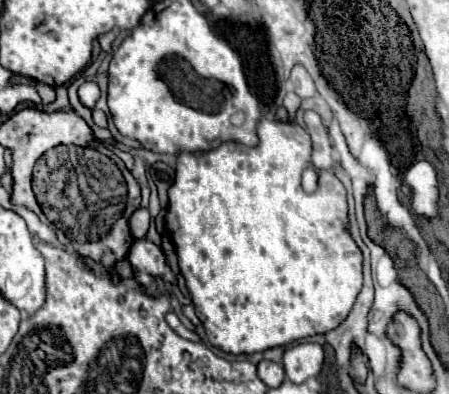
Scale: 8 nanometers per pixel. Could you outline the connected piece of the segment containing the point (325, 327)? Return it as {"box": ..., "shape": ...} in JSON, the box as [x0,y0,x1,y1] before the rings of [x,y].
{"box":[167,119,363,355],"shape":[[[261,119],[257,127],[259,145],[247,147],[241,143],[221,143],[217,149],[211,149],[209,153],[181,153],[177,157],[177,177],[175,183],[169,189],[169,213],[167,213],[167,227],[179,257],[179,267],[185,277],[185,285],[191,293],[195,313],[199,321],[205,327],[207,339],[213,347],[241,355],[241,353],[261,353],[273,347],[281,347],[287,343],[293,343],[303,337],[311,337],[317,333],[327,333],[335,329],[351,311],[357,293],[361,291],[363,275],[363,253],[353,241],[349,233],[349,209],[347,209],[347,195],[345,187],[333,173],[319,173],[319,189],[315,193],[305,193],[301,187],[301,173],[305,169],[305,161],[311,159],[311,139],[307,129],[299,127],[297,123],[285,123],[285,121],[269,121]]]}

